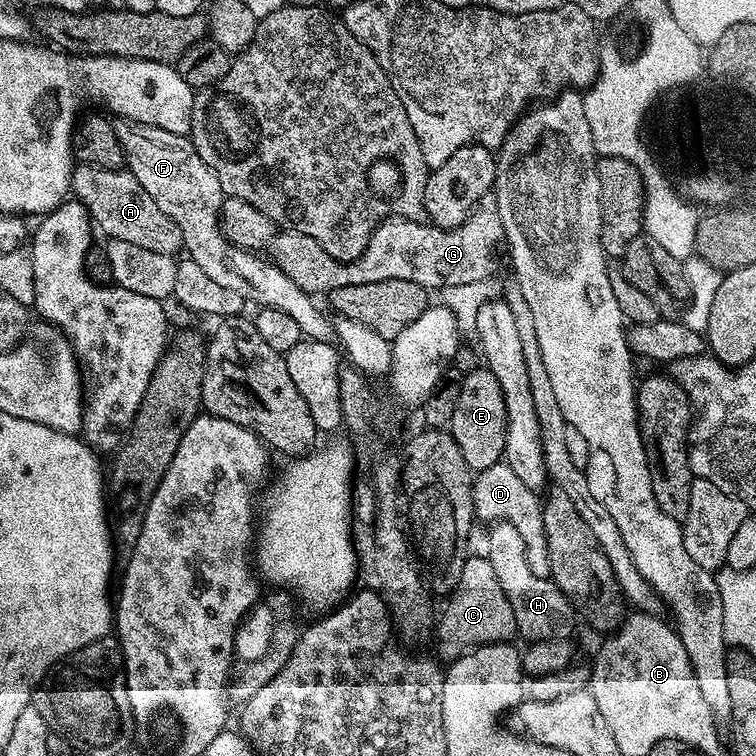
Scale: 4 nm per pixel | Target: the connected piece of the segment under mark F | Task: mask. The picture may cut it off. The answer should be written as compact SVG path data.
M137 120L115 121L116 137L124 151L127 171L138 178L142 190L158 202L158 210L166 214L182 230L183 251L198 262L200 269L211 281L226 292L237 292L245 301L253 300L260 308L282 310L298 322L301 333L310 340L328 340L334 324L320 313L309 293L301 290L271 259L255 251L234 246L220 231L220 208L226 199L222 186L210 166L202 162L198 150L188 136L170 134L158 126L146 126Z

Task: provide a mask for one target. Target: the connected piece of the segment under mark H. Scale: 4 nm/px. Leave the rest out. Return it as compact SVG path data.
M505 520L493 523L489 528L492 529L488 532L486 555L490 566L494 566L494 574L498 574L498 582L502 582L502 590L506 590L506 598L510 598L517 633L521 637L524 635L528 642L571 637L573 606L552 579L538 578L538 574L530 570L522 534L518 534L518 530L514 530L514 526Z

